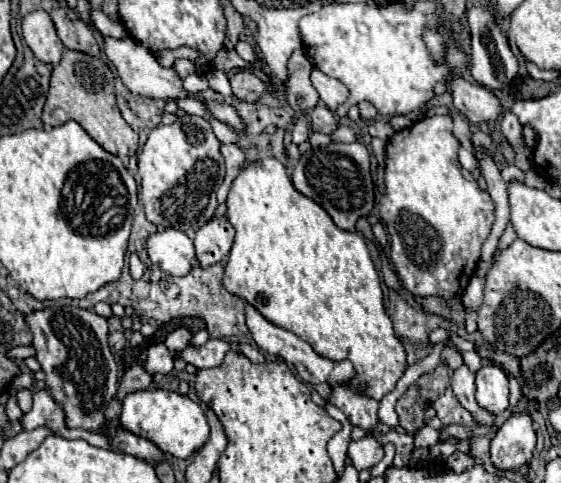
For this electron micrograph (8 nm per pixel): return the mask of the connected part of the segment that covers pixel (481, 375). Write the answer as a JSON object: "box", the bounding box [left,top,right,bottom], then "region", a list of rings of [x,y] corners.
{"box":[476,364,508,416],"region":[[[488,364],[476,372],[476,402],[494,416],[500,416],[508,404],[508,376],[500,366]]]}

